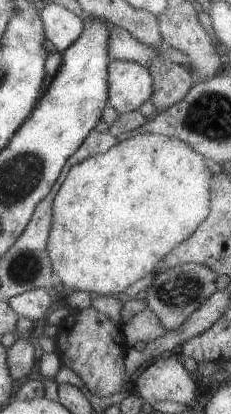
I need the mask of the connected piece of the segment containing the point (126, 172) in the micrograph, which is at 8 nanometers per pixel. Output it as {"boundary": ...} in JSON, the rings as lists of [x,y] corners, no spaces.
{"boundary":[[[145,133],[139,136],[125,137],[123,142],[114,146],[108,152],[96,154],[86,161],[76,164],[70,170],[64,185],[53,205],[53,226],[48,242],[50,260],[53,263],[55,274],[61,279],[65,289],[72,289],[80,292],[88,292],[91,296],[112,296],[120,294],[126,288],[138,280],[148,276],[150,273],[157,273],[160,270],[161,261],[186,240],[189,240],[198,228],[210,217],[211,214],[211,187],[212,170],[206,164],[206,157],[198,153],[190,144],[182,142],[180,138],[170,138],[164,135]]]}

